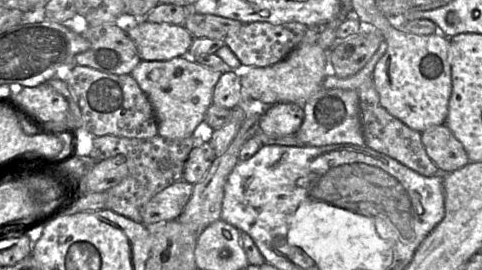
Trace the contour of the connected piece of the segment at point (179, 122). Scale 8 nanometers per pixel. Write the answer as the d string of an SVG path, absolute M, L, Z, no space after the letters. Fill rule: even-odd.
M189 56L168 61L140 61L130 75L149 98L158 125L158 135L166 139L192 137L213 103L214 88L223 73L203 67Z

